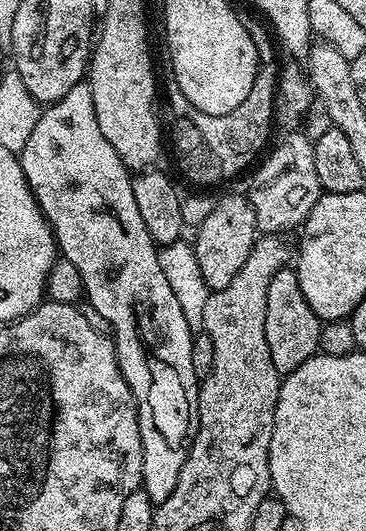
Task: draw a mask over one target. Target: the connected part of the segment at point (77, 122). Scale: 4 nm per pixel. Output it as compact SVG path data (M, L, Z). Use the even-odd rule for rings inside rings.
M86 80L78 81L73 87L69 87L69 91L65 91L65 95L61 99L50 102L40 112L37 127L33 127L33 135L29 135L29 143L25 143L23 148L21 164L31 193L35 196L35 202L38 203L39 210L51 227L51 234L55 237L58 252L65 259L69 259L69 263L73 263L73 267L77 267L77 271L81 271L86 304L91 304L90 308L93 312L101 315L101 319L107 321L108 330L113 334L115 354L119 360L119 366L133 391L133 399L139 404L139 430L141 431L141 447L143 448L143 484L141 487L155 506L165 503L165 499L169 499L169 495L173 495L173 487L177 487L181 467L189 455L191 444L195 441L199 415L200 382L196 380L192 368L193 327L185 319L184 312L181 311L180 304L177 303L177 297L173 295L173 289L169 287L169 281L165 279L165 273L161 271L159 249L154 239L149 235L145 222L141 220L141 211L137 211L137 199L133 199L133 187L131 186L132 174L121 159L121 155L117 155L117 151L113 151L113 143L109 143L109 139L105 139L105 134L101 132L101 127L97 124L97 115L93 107L93 91Z

